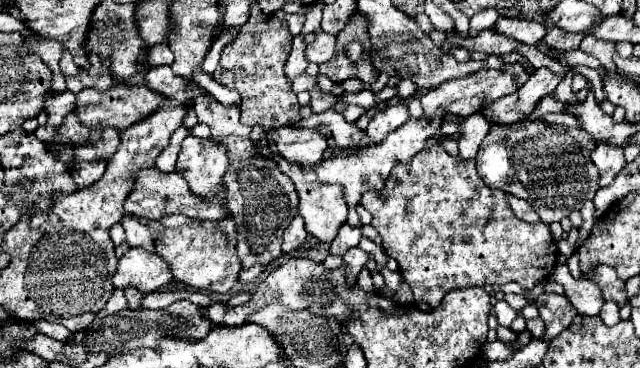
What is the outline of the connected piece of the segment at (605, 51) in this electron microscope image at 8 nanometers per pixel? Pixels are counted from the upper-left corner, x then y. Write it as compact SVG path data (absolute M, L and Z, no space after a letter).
M588 34L582 40L579 48L583 52L597 58L606 70L612 70L612 72L614 72L614 68L616 68L613 62L615 47L615 42L600 40Z

